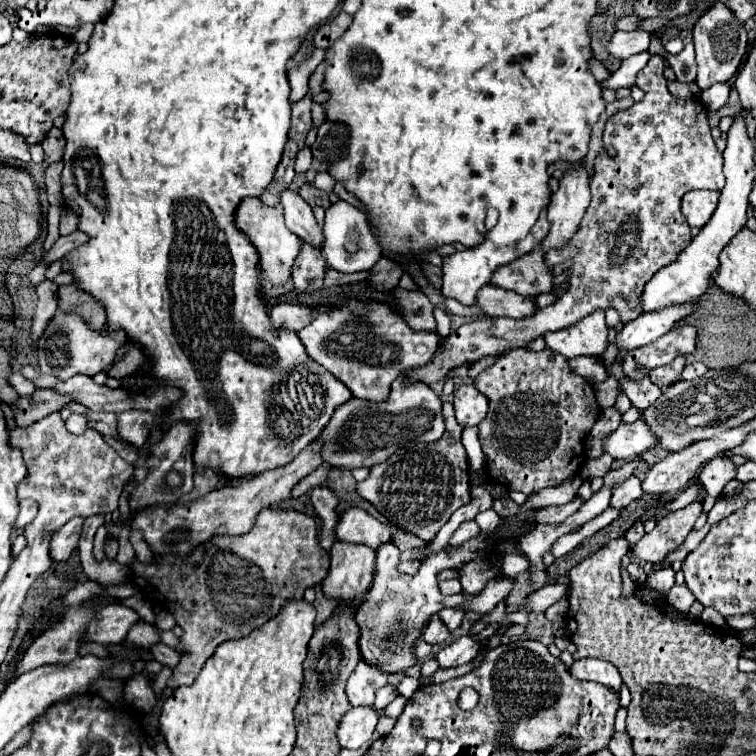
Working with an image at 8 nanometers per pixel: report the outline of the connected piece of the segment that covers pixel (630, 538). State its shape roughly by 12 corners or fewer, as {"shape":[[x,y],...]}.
{"shape":[[640,522],[626,532],[630,550],[644,536],[644,526]]}

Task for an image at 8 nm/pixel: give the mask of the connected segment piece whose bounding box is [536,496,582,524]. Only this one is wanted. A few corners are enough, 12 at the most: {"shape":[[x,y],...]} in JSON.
{"shape":[[582,500],[542,508],[536,512],[540,524],[560,524],[574,514]]}

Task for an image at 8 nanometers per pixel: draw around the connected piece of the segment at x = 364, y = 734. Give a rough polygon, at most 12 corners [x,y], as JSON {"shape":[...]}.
{"shape":[[352,708],[336,732],[340,748],[370,742],[378,714]]}

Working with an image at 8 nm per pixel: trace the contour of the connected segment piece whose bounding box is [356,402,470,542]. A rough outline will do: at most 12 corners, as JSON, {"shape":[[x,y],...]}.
{"shape":[[452,402],[444,436],[370,468],[356,492],[430,542],[470,502]]}

